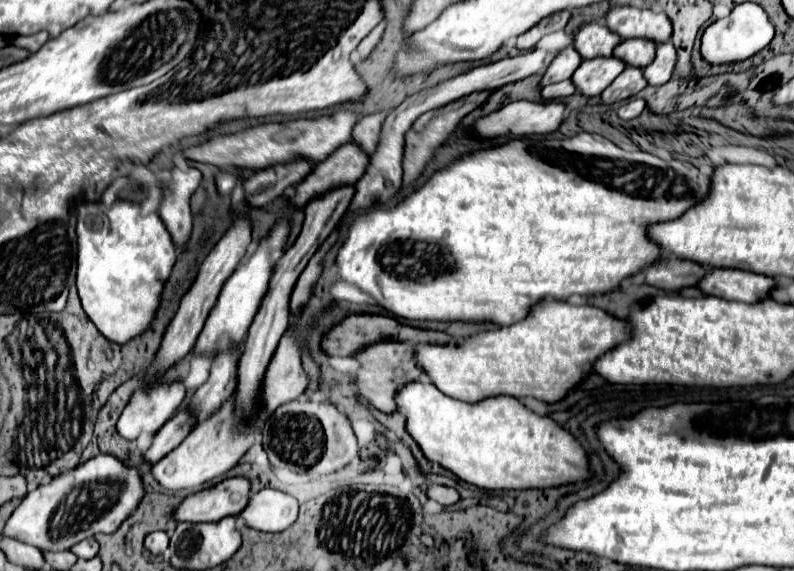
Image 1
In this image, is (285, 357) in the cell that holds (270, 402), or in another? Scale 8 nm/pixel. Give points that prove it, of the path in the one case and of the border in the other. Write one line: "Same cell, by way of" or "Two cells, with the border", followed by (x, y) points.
Same cell, by way of (278, 380)

